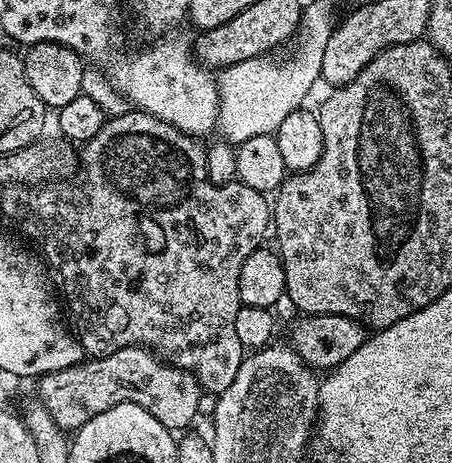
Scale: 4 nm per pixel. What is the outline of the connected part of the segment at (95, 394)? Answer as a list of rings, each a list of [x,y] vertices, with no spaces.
[[[127,345],[109,357],[93,357],[62,371],[45,373],[39,378],[38,385],[38,398],[49,409],[54,423],[65,431],[81,429],[90,423],[90,419],[94,419],[94,415],[102,415],[102,411],[110,411],[110,407],[122,403],[134,403],[150,411],[150,415],[154,415],[154,419],[158,419],[158,423],[169,431],[187,430],[187,425],[200,409],[202,398],[196,376],[168,364],[143,345]]]

